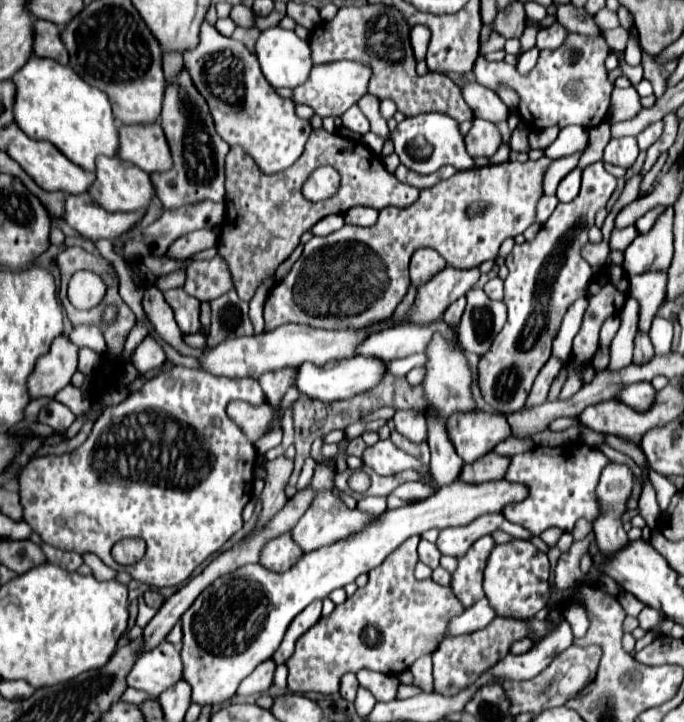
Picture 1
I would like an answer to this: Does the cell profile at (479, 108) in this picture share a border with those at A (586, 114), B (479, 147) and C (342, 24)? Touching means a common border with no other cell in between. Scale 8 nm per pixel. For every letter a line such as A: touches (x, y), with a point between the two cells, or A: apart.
A: touches (480, 84)
B: touches (485, 120)
C: touches (467, 104)

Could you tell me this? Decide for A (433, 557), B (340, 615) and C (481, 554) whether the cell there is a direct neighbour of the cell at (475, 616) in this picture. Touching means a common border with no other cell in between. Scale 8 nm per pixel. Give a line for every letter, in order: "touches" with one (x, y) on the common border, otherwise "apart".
A: apart
B: touches (452, 619)
C: touches (475, 603)

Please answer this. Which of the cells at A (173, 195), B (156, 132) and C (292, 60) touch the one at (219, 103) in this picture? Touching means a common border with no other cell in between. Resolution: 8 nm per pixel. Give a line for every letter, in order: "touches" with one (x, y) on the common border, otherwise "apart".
A: touches (207, 106)
B: apart
C: touches (262, 72)

